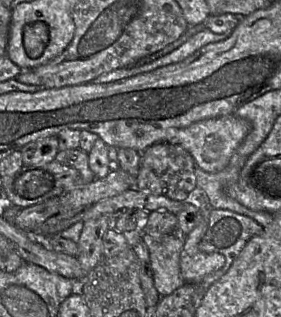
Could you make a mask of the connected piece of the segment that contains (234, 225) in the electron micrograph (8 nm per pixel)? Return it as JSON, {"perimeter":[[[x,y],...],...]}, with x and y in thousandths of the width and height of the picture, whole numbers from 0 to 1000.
{"perimeter":[[[751,659],[740,719],[708,767],[708,785],[726,798],[797,804],[801,830],[786,849],[733,868],[715,896],[744,905],[779,883],[815,852],[883,757],[932,729],[932,710],[890,685],[811,659]]]}

